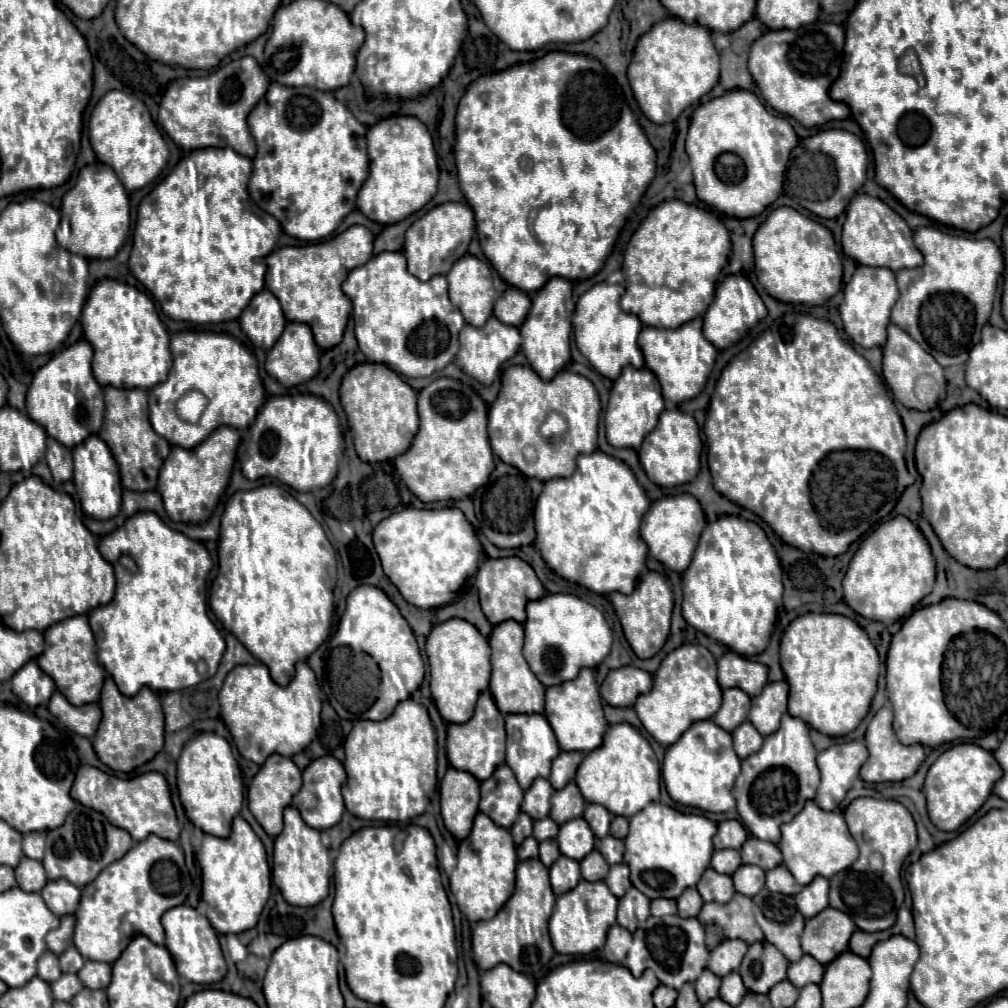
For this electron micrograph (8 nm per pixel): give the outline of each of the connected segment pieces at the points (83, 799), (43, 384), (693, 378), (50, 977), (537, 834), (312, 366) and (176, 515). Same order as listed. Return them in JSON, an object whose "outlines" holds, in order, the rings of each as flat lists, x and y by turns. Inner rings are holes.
{"outlines":[[[80,766,70,796,76,802,102,812,112,824,116,824,118,828,124,828,136,842,144,840,150,834,156,834,170,842,178,842,180,826,170,800,168,782,158,772,146,772,146,774,124,780,118,776,110,776,94,766]],[[86,340,66,348,44,364,32,378,26,394,26,410,50,438,58,440,66,448,74,448,92,434,98,434,104,420,104,394,100,384,92,376,92,348]],[[696,318,676,330,644,326,640,332,638,344,640,344,640,350,644,352,644,362,660,380,662,396,668,402,682,404,698,396,714,368,714,360,718,352,716,348,712,348,712,344,708,344,708,340,704,340,704,334,700,332,700,328,702,328,702,318]],[[46,952,40,960,38,960,38,976,46,982,54,982,62,976,62,970,60,970,60,964,58,964,58,958,52,954,52,952]],[[544,818,544,820,536,820,534,822,534,838,538,842,544,842,544,840,550,840,550,838,556,838,560,826,552,820,552,818]],[[288,322,280,340,268,352,264,368,282,386,292,388,318,374,318,358,320,348,316,348,310,328,306,324]],[[216,428,208,440,198,444,192,450,174,446,164,460,158,476,158,492,164,500,166,514,174,522,206,522,214,512,220,494,228,486,230,472,236,458,236,448,240,442,240,434,234,428]]]}

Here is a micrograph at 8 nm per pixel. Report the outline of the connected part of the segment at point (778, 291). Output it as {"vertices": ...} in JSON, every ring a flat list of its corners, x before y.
{"vertices":[[788,206,770,212,754,234,754,260,758,284,780,302,820,306,842,286,842,262,830,230]]}

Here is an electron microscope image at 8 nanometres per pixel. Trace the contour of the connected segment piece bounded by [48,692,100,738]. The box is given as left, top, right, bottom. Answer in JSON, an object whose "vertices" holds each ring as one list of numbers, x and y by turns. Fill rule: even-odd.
{"vertices":[[60,692,52,694,52,700,48,704,48,710,52,716,56,716,68,730,80,734,80,736,94,736,98,724,100,724,100,706,98,704,84,704,80,708,68,704]]}

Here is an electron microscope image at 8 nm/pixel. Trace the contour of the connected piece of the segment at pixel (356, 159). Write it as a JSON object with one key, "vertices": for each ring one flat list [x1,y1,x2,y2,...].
{"vertices":[[276,82,270,84,266,96,250,112,248,126,258,146,252,178,248,182,250,198,258,208,272,214,292,238,314,242,330,236,342,218,354,210,356,194,368,176,366,126,362,126,330,92,320,92,308,86,288,88]]}

